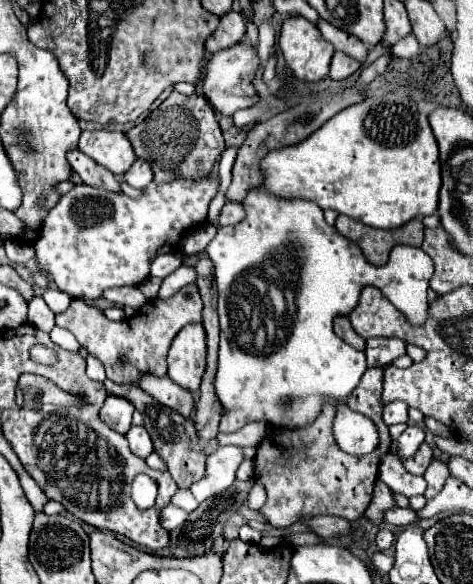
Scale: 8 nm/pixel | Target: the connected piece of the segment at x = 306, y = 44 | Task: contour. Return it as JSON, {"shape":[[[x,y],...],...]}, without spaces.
{"shape":[[[286,18],[278,44],[282,48],[284,62],[296,80],[318,82],[328,76],[334,48],[306,18]]]}

